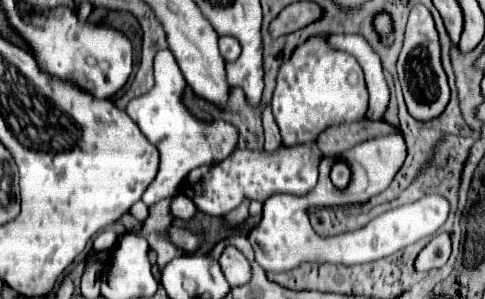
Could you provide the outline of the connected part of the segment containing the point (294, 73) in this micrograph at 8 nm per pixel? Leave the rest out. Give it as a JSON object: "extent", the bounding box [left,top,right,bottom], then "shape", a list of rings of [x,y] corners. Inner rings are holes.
{"extent":[271,35,369,147],"shape":[[[313,35],[293,51],[289,61],[279,67],[271,103],[275,121],[281,129],[283,145],[293,147],[315,141],[317,135],[331,125],[363,119],[369,105],[369,93],[357,59],[345,51],[337,51],[335,47],[331,47],[327,35]],[[349,71],[359,73],[357,85],[347,83]]]}

